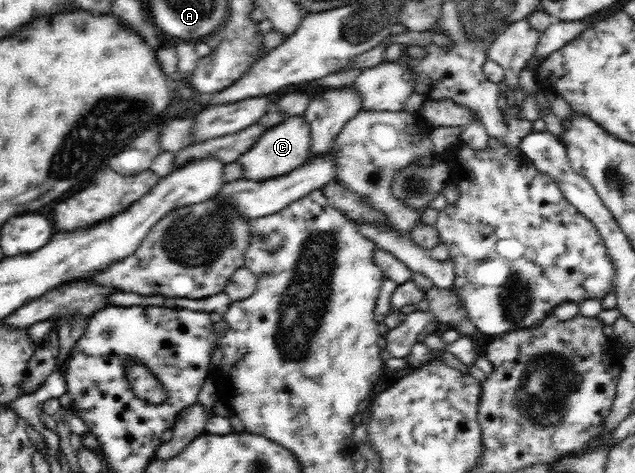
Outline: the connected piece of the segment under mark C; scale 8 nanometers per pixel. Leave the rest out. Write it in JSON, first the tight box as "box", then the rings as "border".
{"box":[239,115,312,180],"border":[[[294,115],[286,117],[281,123],[270,127],[260,136],[258,142],[242,154],[239,160],[244,165],[246,172],[245,179],[248,180],[268,180],[268,178],[276,178],[276,176],[284,176],[290,174],[292,170],[304,164],[310,157],[312,152],[312,133],[310,132],[310,123],[305,115]]]}

